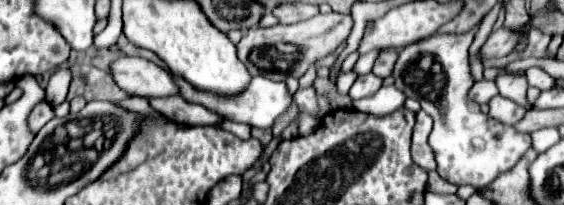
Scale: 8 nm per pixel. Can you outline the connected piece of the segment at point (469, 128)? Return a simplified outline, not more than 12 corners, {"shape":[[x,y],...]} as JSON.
{"shape":[[465,34],[406,46],[394,86],[434,118],[438,174],[482,188],[532,146],[480,112]]}

